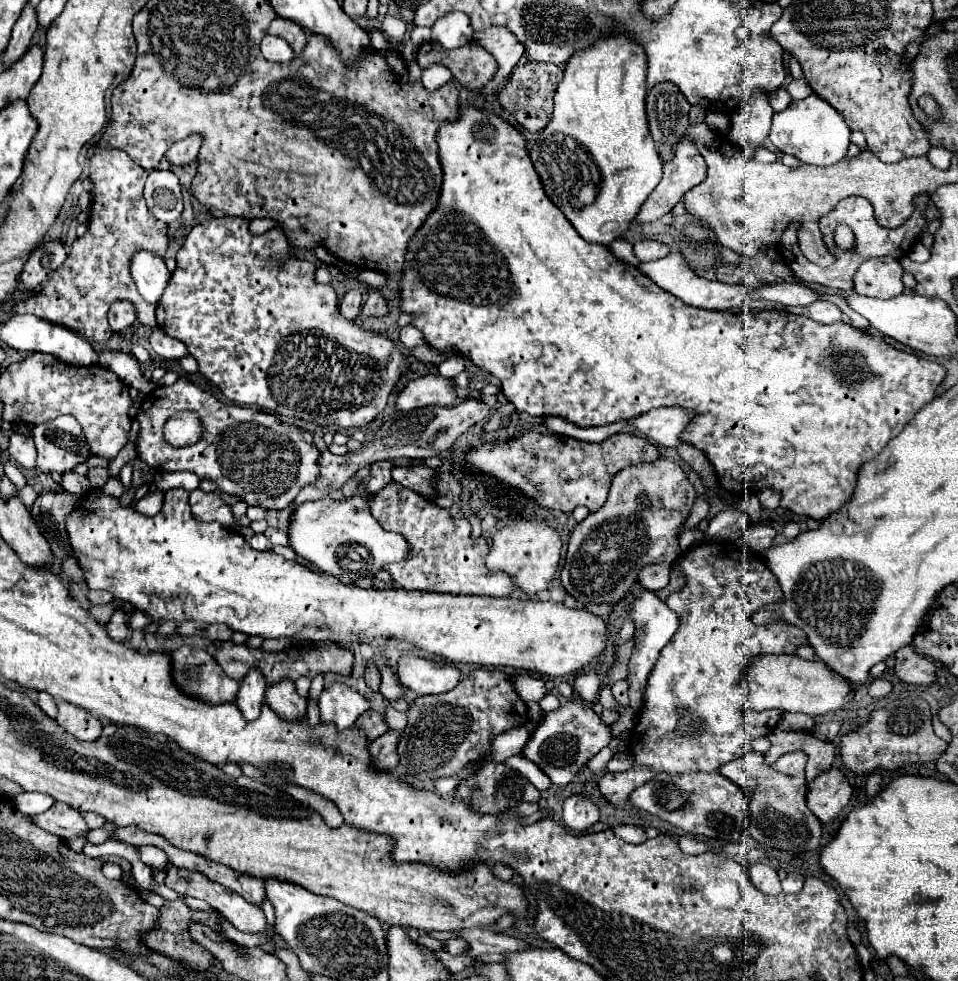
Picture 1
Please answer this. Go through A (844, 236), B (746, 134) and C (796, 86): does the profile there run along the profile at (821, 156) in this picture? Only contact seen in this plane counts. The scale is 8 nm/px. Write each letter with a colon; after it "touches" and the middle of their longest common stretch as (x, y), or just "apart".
A: apart
B: touches (770, 124)
C: touches (802, 98)

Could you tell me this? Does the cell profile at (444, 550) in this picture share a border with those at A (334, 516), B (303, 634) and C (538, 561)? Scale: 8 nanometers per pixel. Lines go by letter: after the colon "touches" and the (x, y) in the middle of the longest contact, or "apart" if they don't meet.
A: touches (387, 530)
B: touches (448, 592)
C: touches (497, 571)

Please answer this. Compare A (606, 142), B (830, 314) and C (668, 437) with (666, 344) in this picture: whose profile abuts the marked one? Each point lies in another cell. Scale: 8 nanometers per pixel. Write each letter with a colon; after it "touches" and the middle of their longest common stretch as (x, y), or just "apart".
A: touches (557, 206)
B: touches (822, 322)
C: touches (669, 406)

